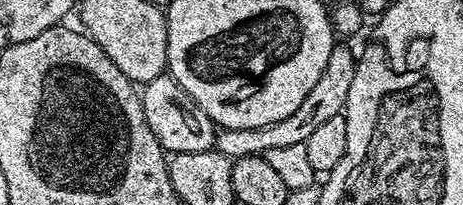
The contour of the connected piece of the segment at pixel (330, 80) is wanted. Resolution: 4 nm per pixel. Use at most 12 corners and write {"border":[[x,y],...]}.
{"border":[[343,43],[290,117],[216,134],[232,159],[306,143],[347,106],[358,63]]}

